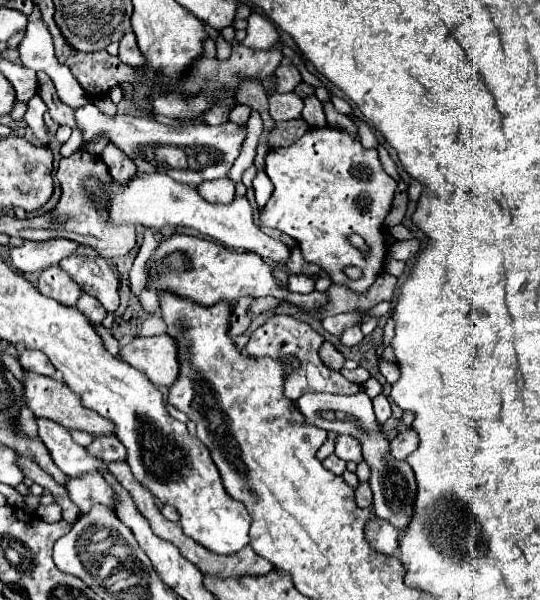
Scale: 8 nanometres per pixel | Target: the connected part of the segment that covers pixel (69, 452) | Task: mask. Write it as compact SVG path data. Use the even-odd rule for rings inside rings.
M36 417L36 425L38 425L38 435L46 445L46 449L50 451L52 461L66 475L78 477L86 471L106 469L106 465L100 459L90 457L82 445L74 443L70 431L64 429L62 425L44 417Z

